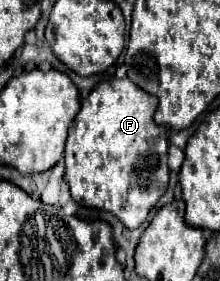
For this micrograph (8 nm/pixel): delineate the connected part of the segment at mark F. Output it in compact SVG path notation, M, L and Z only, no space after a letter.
M128 77L110 79L98 83L90 95L82 101L78 115L72 121L66 139L66 181L70 185L72 199L86 207L96 207L114 213L128 229L136 229L144 223L150 209L158 203L168 187L168 135L166 127L154 123L152 115L156 111L158 101L136 87Z

